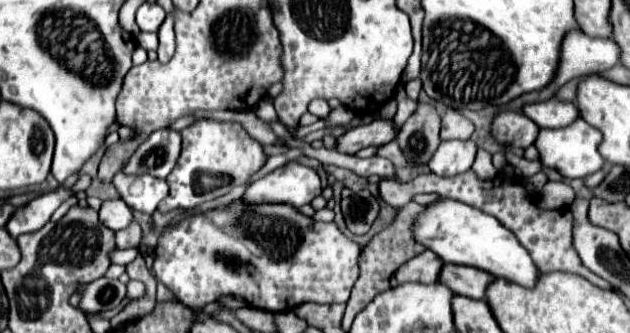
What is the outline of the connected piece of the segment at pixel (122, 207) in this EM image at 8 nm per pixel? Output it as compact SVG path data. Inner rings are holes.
M122 198L116 200L104 200L98 216L102 220L102 224L106 224L106 228L110 230L122 230L132 222L132 210L128 208L128 204Z

